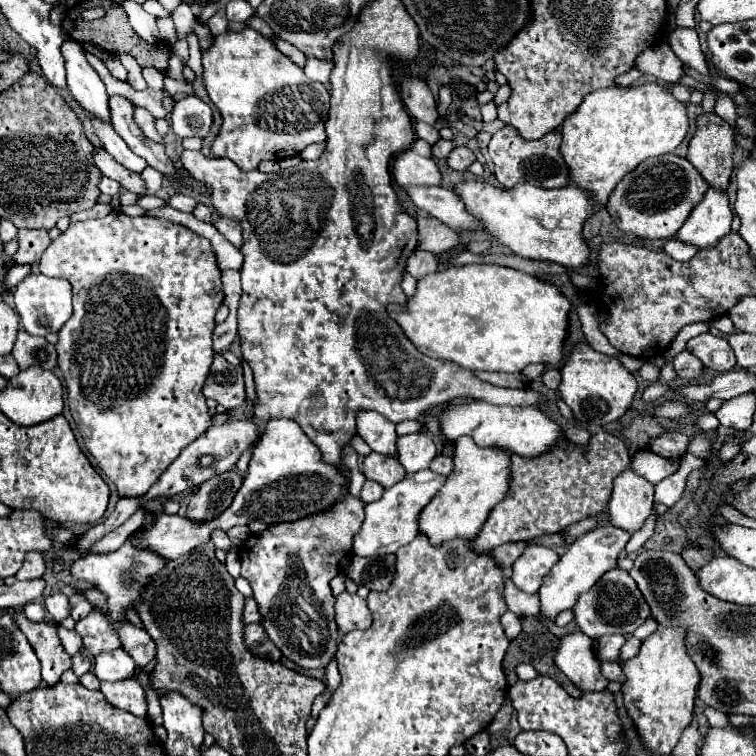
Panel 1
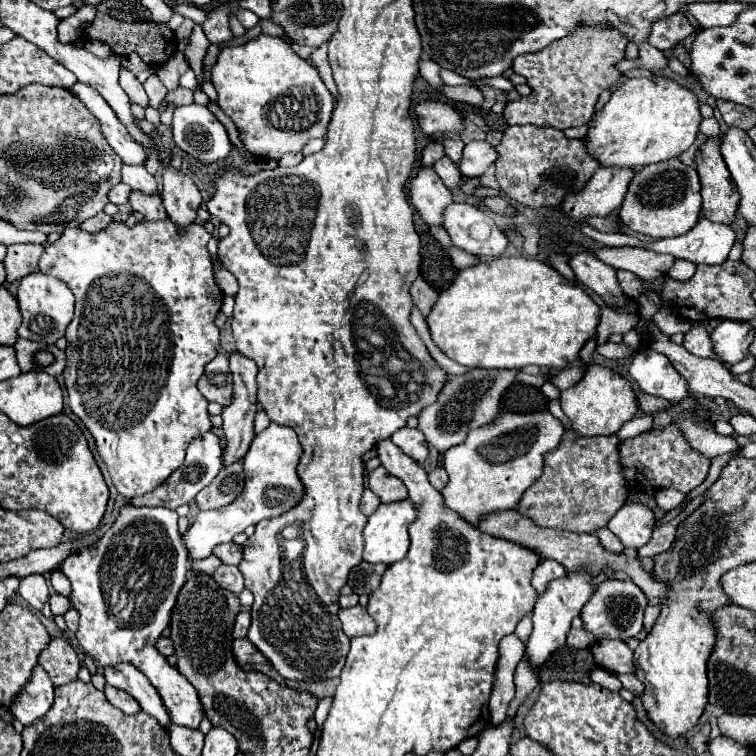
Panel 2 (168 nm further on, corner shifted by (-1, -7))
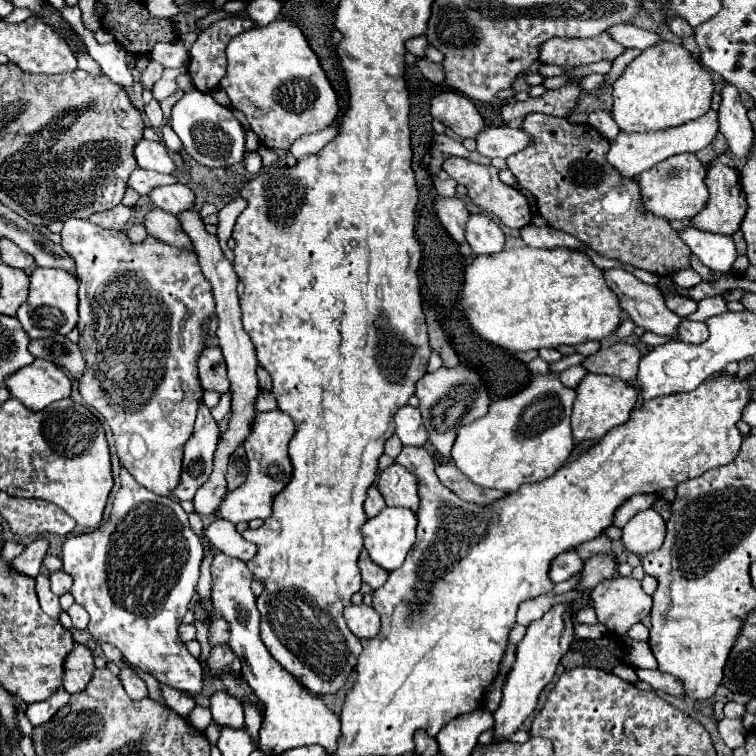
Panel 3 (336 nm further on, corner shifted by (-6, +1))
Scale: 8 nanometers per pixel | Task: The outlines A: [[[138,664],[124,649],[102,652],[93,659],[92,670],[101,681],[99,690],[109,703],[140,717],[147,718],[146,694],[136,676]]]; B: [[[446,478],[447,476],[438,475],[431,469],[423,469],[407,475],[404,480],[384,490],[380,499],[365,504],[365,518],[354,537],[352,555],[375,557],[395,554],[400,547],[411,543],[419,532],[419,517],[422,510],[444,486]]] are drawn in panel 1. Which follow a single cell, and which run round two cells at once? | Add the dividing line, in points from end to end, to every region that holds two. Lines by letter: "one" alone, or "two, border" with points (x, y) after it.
A: two, border (134, 678), (117, 681), (101, 682)
B: one

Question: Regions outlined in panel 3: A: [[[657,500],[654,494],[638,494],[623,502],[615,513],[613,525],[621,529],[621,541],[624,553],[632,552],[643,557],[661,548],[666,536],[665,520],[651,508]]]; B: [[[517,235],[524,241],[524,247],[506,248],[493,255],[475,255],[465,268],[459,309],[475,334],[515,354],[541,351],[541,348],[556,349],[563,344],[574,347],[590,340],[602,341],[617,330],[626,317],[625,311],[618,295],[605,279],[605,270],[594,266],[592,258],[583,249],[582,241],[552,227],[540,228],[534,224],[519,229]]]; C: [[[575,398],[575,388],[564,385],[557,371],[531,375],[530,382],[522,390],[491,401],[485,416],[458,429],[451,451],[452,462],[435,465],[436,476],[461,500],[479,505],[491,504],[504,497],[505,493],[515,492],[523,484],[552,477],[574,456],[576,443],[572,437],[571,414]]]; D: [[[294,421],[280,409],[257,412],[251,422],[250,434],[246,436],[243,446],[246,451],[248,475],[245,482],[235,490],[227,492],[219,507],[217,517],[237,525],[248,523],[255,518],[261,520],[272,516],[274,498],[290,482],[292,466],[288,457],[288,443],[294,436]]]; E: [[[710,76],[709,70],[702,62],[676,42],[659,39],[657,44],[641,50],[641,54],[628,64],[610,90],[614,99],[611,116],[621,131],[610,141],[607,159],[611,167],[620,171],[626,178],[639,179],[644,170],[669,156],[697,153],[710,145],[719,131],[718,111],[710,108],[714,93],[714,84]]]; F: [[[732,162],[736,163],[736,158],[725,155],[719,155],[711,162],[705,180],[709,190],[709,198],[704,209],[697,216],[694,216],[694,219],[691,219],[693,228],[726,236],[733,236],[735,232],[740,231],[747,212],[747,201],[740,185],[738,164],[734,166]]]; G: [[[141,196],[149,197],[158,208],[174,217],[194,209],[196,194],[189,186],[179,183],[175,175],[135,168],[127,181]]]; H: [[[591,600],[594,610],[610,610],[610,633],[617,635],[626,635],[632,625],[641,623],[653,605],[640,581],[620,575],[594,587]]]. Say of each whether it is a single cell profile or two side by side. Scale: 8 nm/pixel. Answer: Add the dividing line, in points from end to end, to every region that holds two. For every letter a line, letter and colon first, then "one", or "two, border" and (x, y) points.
A: two, border (650, 508), (638, 511), (620, 528)
B: two, border (524, 246), (545, 248), (555, 245), (566, 245), (574, 249), (583, 250)
C: two, border (452, 461), (473, 483), (505, 492)
D: one
E: two, border (711, 109), (686, 123), (666, 127), (663, 130), (621, 131)
F: one
G: two, border (178, 183), (158, 185), (148, 194), (149, 196)
H: one

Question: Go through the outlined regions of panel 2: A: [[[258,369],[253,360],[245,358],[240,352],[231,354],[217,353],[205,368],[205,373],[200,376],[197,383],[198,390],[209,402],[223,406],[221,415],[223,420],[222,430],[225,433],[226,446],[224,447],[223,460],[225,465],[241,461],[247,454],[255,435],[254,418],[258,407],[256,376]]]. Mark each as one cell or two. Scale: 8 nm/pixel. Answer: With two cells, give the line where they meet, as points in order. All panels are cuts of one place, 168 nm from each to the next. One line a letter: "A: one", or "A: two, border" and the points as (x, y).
A: two, border (228, 355), (227, 360), (232, 377), (233, 392), (230, 403), (224, 407)

